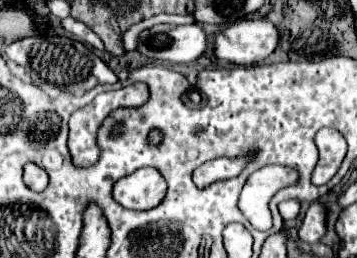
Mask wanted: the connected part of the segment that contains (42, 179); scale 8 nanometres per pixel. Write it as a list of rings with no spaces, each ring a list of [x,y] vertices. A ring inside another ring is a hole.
[[[25,164],[23,168],[23,182],[27,184],[27,188],[31,188],[33,192],[43,192],[49,184],[49,176],[43,168],[39,168],[37,164]]]

